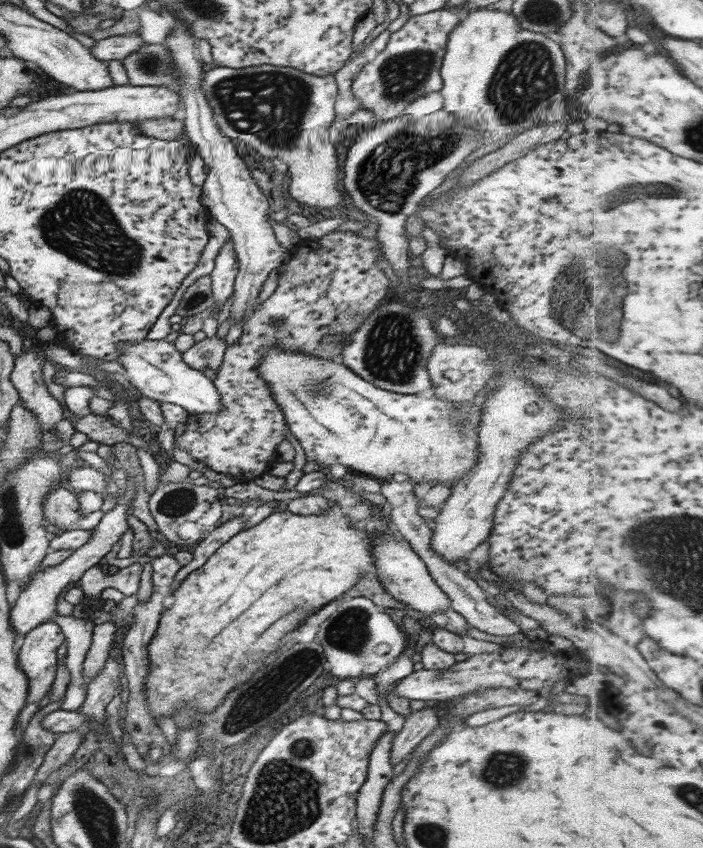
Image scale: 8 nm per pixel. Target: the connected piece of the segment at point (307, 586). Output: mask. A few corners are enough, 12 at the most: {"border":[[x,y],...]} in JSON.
{"border":[[339,505],[274,512],[172,592],[155,723],[215,710],[373,565]]}

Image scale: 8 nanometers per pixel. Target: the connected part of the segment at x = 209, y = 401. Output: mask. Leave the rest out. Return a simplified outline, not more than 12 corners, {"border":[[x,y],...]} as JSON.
{"border":[[167,340],[123,344],[130,388],[188,415],[221,412],[212,380]]}

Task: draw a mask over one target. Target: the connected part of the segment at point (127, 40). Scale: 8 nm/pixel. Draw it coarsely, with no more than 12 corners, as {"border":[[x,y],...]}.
{"border":[[136,33],[95,40],[97,60],[121,61],[142,43]]}

